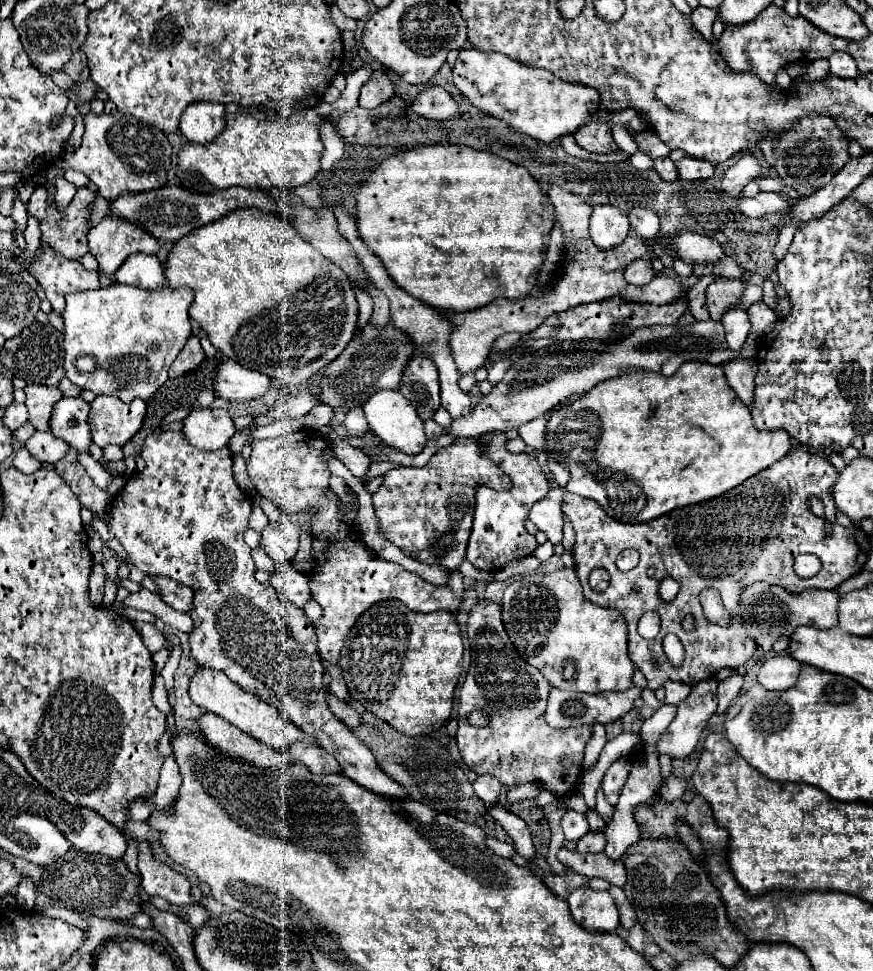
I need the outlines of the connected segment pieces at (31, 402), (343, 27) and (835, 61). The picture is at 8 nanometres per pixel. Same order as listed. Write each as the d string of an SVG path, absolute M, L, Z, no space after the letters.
M25 386L25 406L29 408L29 422L37 430L49 430L47 422L51 416L53 404L63 396L57 386Z
M331 4L331 18L341 32L347 32L347 30L353 32L353 30L357 28L357 20L351 20L351 18L343 16L341 10L339 10L335 4Z
M835 52L829 56L829 64L831 64L831 74L839 76L839 78L855 78L857 66L855 60L847 54L847 52Z

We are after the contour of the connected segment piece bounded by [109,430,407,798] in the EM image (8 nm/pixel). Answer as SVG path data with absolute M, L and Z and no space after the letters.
M155 430L143 442L141 456L145 460L145 470L133 474L125 488L111 502L113 520L109 530L115 534L115 538L121 540L131 564L137 570L147 576L173 578L193 590L195 608L191 610L191 618L195 622L195 630L191 632L189 644L197 666L225 672L245 692L257 696L291 718L299 730L313 736L325 752L333 754L341 764L343 774L347 774L357 784L383 796L407 798L407 792L381 772L371 750L363 746L363 742L359 742L353 732L343 722L339 722L339 718L335 718L335 714L331 714L325 702L325 686L321 680L323 664L311 620L303 610L297 610L289 602L279 600L271 586L263 586L255 580L251 548L243 540L243 534L249 528L253 500L249 494L245 496L233 478L233 454L227 448L219 448L215 452L195 450L181 432Z

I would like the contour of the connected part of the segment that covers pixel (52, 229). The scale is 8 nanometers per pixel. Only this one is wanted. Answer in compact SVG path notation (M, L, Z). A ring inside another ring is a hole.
M37 186L35 192L31 194L31 200L29 200L29 208L27 210L29 210L29 214L33 214L33 216L37 216L41 220L41 232L43 232L43 240L45 242L49 242L65 258L79 260L83 254L89 252L89 246L87 246L87 230L89 230L87 218L89 218L89 206L91 206L93 198L95 198L95 194L89 192L87 188L77 188L77 194L75 194L75 198L69 204L67 214L63 216L49 202L49 196L47 196L45 186Z

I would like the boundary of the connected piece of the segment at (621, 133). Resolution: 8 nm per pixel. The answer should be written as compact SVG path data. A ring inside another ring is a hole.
M611 124L611 130L613 130L613 138L615 138L619 150L623 150L627 154L635 154L639 150L637 142L633 140L633 136L627 132L627 128L623 124Z

